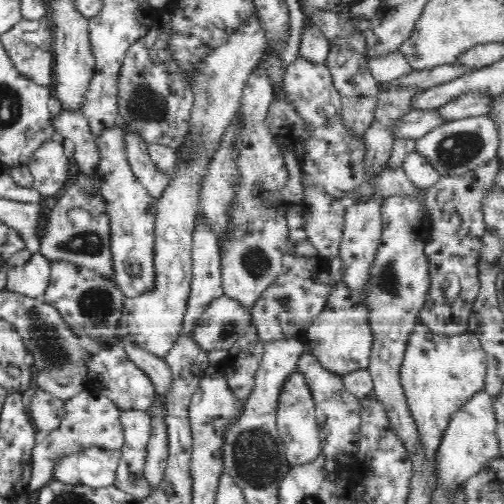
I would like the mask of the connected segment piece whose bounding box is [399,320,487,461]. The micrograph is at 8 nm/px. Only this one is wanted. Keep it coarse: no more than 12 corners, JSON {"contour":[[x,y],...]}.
{"contour":[[417,320],[399,379],[435,461],[450,417],[477,392],[485,350],[470,332]]}

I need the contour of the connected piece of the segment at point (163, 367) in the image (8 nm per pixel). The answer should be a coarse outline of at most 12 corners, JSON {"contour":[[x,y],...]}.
{"contour":[[125,337],[118,343],[164,398],[172,382],[165,359]]}

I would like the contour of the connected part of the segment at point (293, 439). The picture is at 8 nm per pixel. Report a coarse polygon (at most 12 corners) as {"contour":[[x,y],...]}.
{"contour":[[304,375],[284,381],[277,427],[291,467],[321,455]]}

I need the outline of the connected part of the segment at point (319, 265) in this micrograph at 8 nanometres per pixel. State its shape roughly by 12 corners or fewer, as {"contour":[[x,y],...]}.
{"contour":[[284,255],[254,304],[266,344],[303,338],[336,281],[329,262]]}

